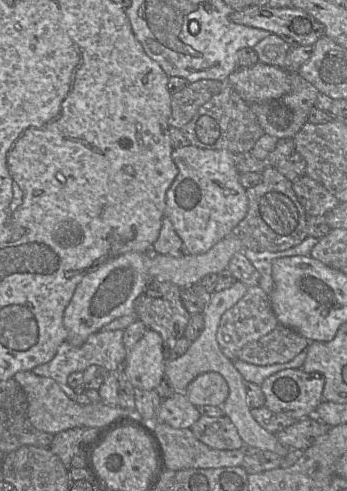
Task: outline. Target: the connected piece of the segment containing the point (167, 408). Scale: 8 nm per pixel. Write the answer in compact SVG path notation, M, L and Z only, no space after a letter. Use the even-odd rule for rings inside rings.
M176 392L162 400L156 422L166 423L173 428L191 428L200 416L199 409L188 400L185 392Z

